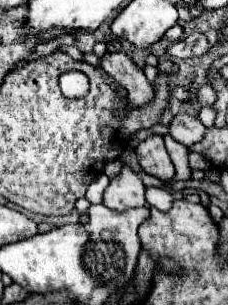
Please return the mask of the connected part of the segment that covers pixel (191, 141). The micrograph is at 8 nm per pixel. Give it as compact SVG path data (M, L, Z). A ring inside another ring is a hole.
M175 115L171 121L171 137L187 147L199 143L205 135L205 125L191 115Z

